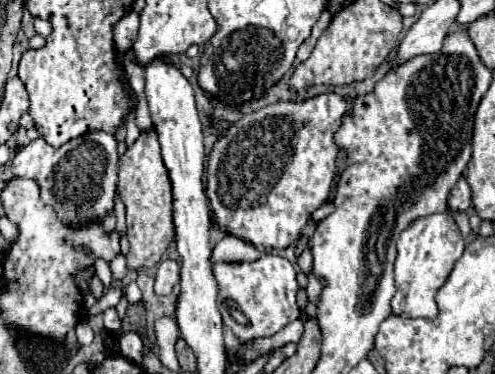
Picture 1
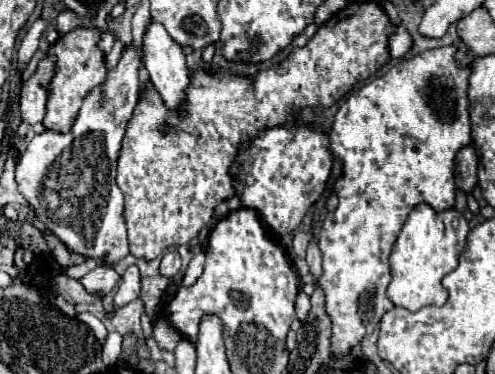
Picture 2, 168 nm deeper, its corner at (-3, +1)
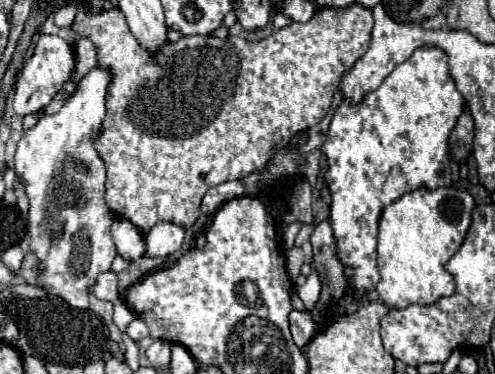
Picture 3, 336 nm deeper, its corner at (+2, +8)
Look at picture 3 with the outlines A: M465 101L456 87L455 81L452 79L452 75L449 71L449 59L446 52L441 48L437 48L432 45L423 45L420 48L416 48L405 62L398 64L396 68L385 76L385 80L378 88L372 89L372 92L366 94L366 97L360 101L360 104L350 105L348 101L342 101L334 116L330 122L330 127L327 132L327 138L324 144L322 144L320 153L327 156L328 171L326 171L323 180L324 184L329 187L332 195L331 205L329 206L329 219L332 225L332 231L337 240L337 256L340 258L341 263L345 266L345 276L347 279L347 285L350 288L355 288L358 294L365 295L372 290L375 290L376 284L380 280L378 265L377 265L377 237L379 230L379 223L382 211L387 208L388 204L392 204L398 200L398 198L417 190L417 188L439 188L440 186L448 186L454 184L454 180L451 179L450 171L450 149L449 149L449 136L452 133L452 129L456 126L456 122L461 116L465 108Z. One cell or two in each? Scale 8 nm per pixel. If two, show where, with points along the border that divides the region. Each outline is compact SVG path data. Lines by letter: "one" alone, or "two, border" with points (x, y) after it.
A: one

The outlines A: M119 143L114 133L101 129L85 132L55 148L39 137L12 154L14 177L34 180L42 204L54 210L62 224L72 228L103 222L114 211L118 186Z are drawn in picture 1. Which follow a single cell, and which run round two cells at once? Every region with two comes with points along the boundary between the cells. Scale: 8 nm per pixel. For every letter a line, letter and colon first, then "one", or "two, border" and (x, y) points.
A: one

